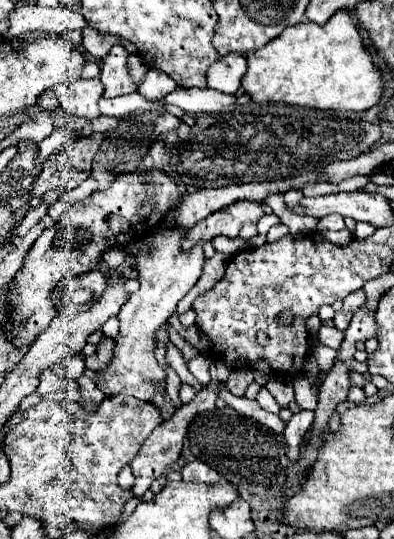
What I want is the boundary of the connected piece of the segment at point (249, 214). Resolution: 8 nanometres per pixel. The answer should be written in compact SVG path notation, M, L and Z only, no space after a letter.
M238 201L226 209L220 209L212 213L208 219L196 223L190 231L188 237L184 237L184 249L192 249L192 245L212 241L218 235L224 237L238 237L240 227L246 221L258 221L264 215L262 203L252 203L252 201Z

